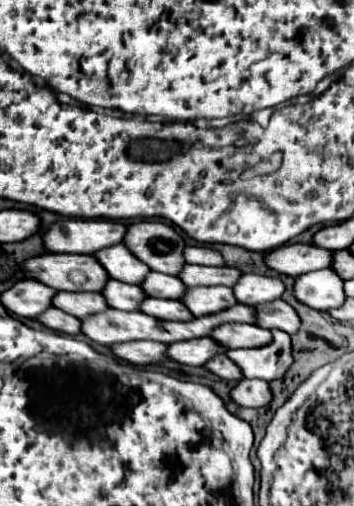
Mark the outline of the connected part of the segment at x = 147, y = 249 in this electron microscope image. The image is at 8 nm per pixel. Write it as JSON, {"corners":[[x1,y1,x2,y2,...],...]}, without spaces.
{"corners":[[146,220,130,224,124,244,136,258,146,262,148,266,172,266,150,270,162,270,164,274,178,276,186,264,184,238,164,222]]}

